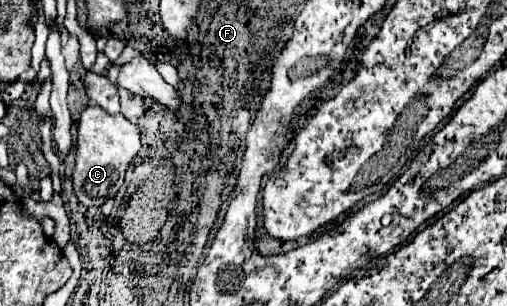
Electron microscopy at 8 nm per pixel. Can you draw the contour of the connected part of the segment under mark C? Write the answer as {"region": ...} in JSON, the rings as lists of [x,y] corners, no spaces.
{"region":[[[88,106],[78,120],[76,134],[76,166],[74,166],[74,192],[84,206],[102,206],[108,198],[116,196],[122,186],[128,164],[140,150],[140,128],[128,122],[122,114],[110,116],[98,106]]]}

